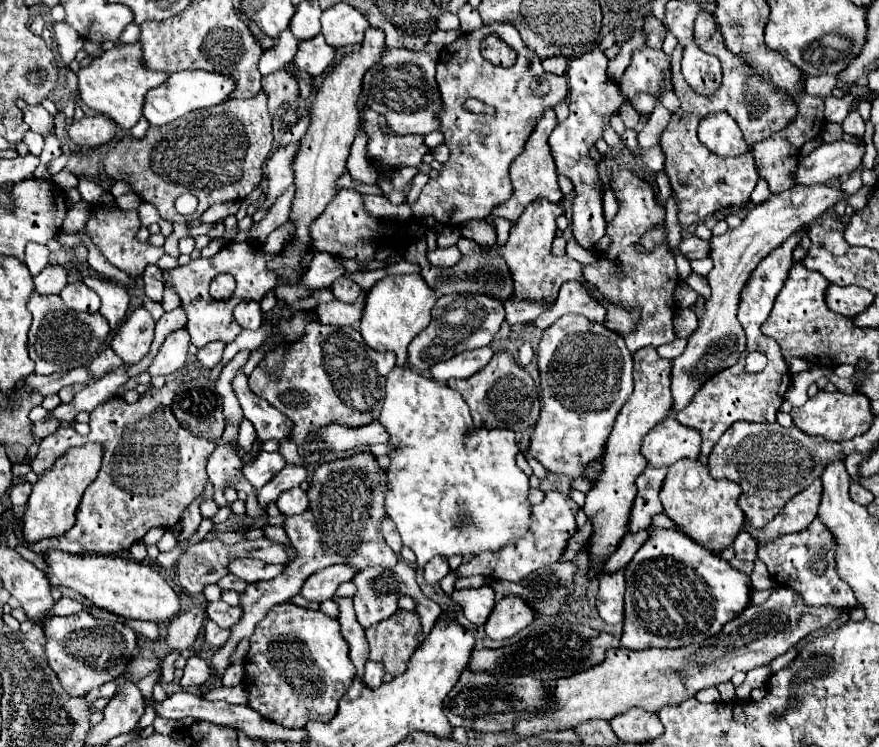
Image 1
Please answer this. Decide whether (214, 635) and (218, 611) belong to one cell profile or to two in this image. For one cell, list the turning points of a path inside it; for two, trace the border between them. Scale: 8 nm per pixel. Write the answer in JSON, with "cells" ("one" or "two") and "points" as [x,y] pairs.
{"cells":"two","points":[[210,620],[213,620],[218,626],[220,626],[220,628],[229,629]]}

